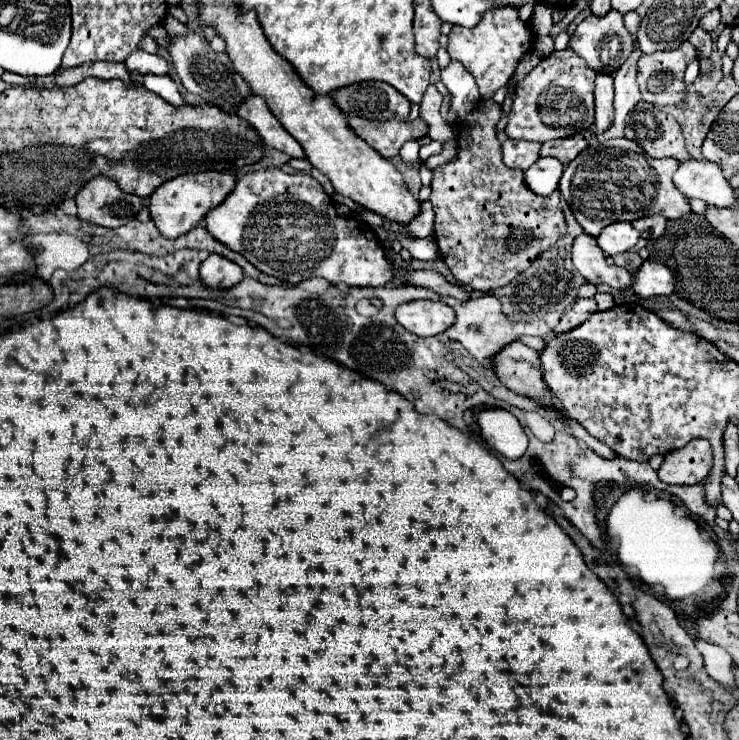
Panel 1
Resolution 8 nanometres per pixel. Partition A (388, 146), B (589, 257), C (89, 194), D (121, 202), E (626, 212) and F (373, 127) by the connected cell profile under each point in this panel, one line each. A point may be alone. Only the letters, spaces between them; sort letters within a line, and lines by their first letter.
A F
B
C D
E

